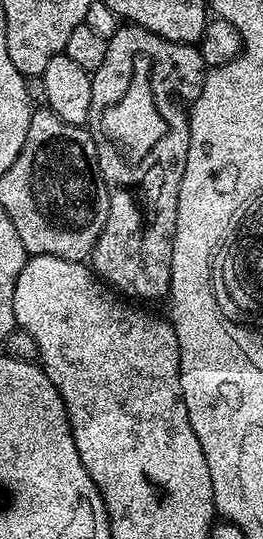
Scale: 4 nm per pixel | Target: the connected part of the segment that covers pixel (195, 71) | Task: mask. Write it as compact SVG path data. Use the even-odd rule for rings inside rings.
M130 22L122 25L126 32L135 32L135 57L144 56L151 60L151 84L157 110L169 126L184 123L185 113L194 97L201 94L203 83L209 71L194 44L182 44L161 38L139 24Z

